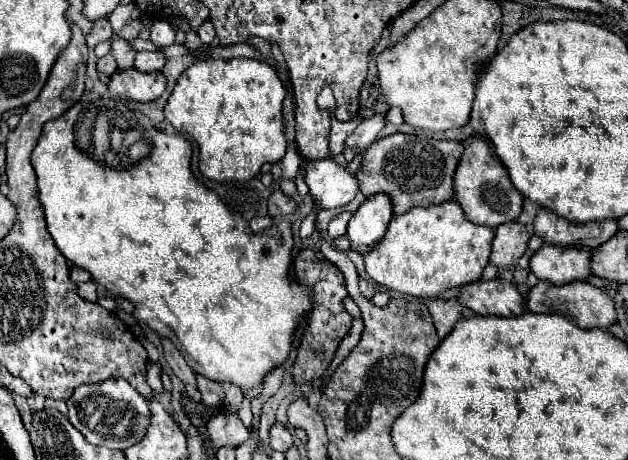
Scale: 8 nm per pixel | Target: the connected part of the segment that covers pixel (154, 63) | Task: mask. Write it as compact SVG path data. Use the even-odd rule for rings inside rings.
M136 52L134 68L140 72L156 72L166 64L166 56L160 52Z

